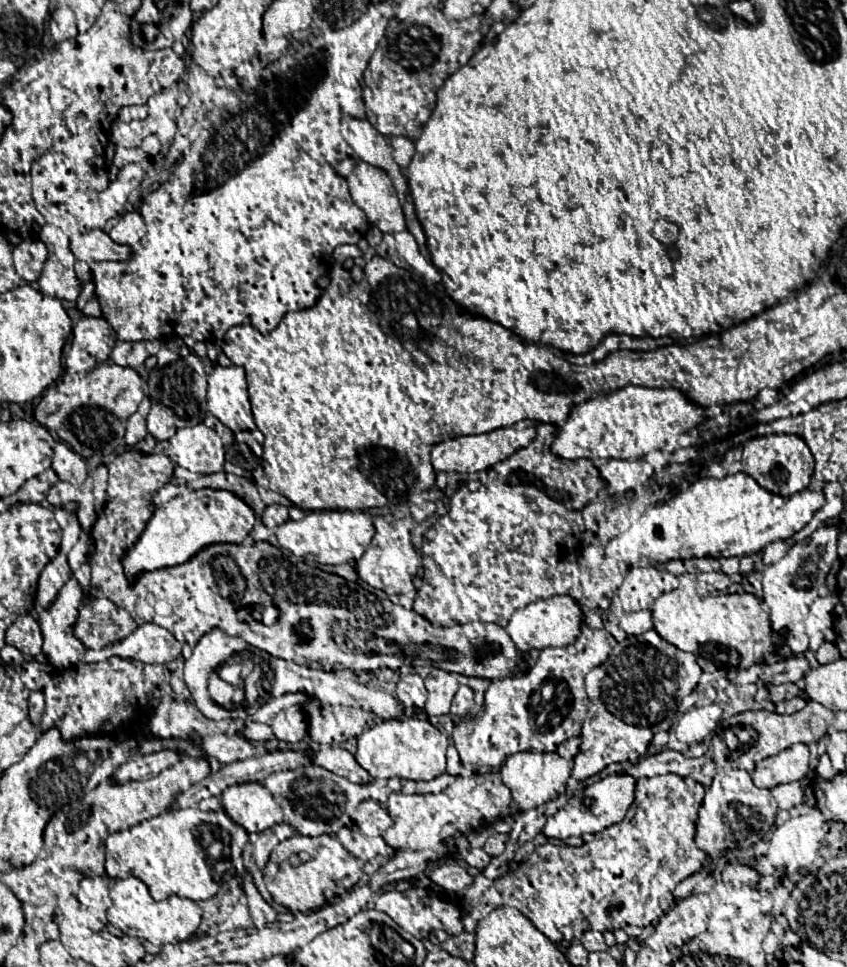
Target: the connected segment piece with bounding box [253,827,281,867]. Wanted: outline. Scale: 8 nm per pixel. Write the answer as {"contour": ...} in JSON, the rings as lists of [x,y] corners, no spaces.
{"contour":[[[269,827],[269,829],[265,829],[263,833],[257,835],[257,841],[253,843],[253,847],[255,847],[255,849],[253,849],[253,857],[255,857],[255,863],[257,863],[259,867],[265,867],[271,849],[273,849],[279,841],[281,841],[281,839],[275,835],[275,829],[273,829],[273,827]]]}

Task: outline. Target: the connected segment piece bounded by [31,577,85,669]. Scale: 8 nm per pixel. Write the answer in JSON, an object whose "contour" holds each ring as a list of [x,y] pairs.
{"contour":[[[71,577],[63,589],[59,591],[57,599],[43,607],[43,609],[35,609],[31,615],[33,619],[37,621],[41,633],[43,633],[43,655],[47,657],[47,661],[53,665],[53,667],[61,667],[61,669],[67,669],[67,667],[73,667],[81,661],[83,657],[83,651],[85,647],[73,637],[73,619],[77,619],[77,607],[83,599],[83,587]]]}

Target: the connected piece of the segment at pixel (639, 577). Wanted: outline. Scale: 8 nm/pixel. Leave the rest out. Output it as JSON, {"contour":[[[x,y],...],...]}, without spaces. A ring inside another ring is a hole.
{"contour":[[[639,565],[625,573],[625,581],[617,591],[617,599],[623,611],[649,609],[663,591],[679,587],[679,577],[659,571],[653,565]]]}

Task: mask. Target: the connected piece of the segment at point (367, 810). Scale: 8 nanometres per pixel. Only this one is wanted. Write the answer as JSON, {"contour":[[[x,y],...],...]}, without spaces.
{"contour":[[[363,801],[351,815],[353,823],[359,827],[359,831],[367,837],[377,837],[383,835],[387,827],[393,825],[393,819],[387,811],[385,805],[379,801]]]}

